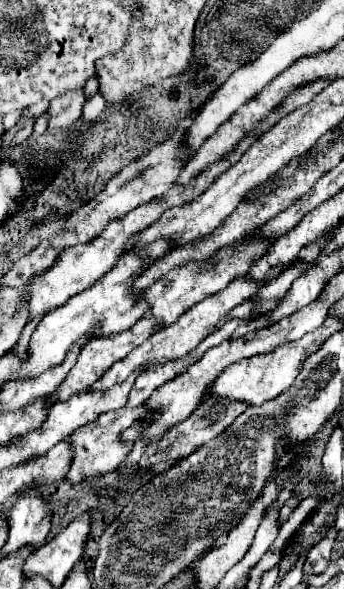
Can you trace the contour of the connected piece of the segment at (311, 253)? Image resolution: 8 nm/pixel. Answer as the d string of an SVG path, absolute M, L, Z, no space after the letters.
M322 237L322 239L318 239L316 243L312 243L312 245L304 247L304 251L300 251L298 261L306 261L306 263L314 261L314 259L318 257L318 253L320 253L320 247L324 247L324 243L326 243L326 237Z

